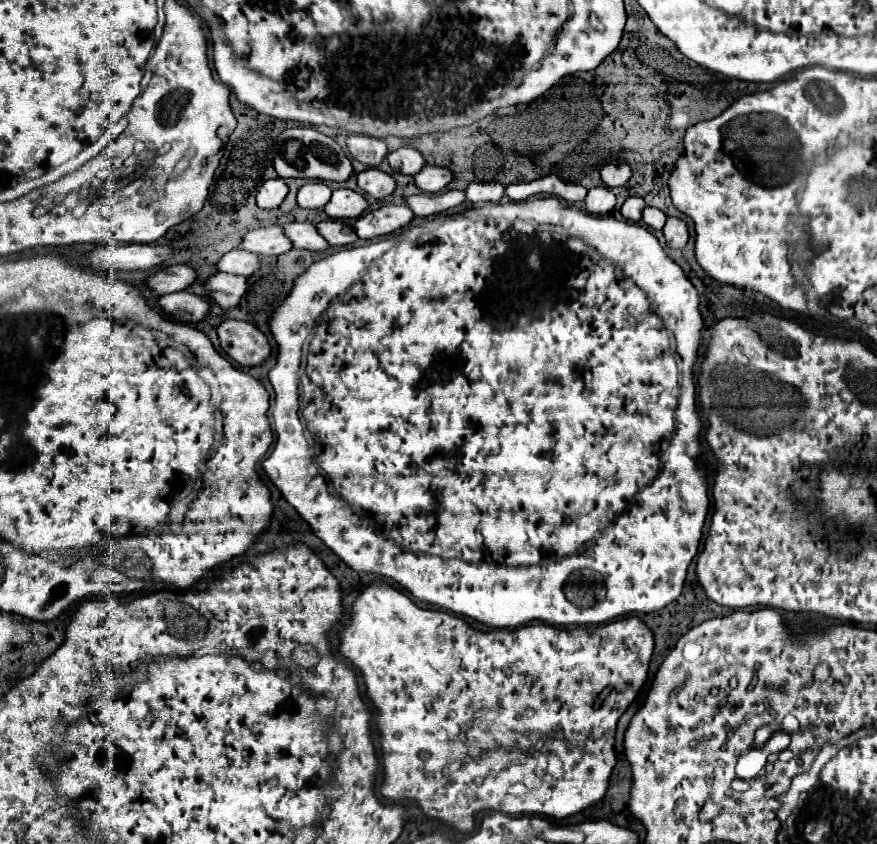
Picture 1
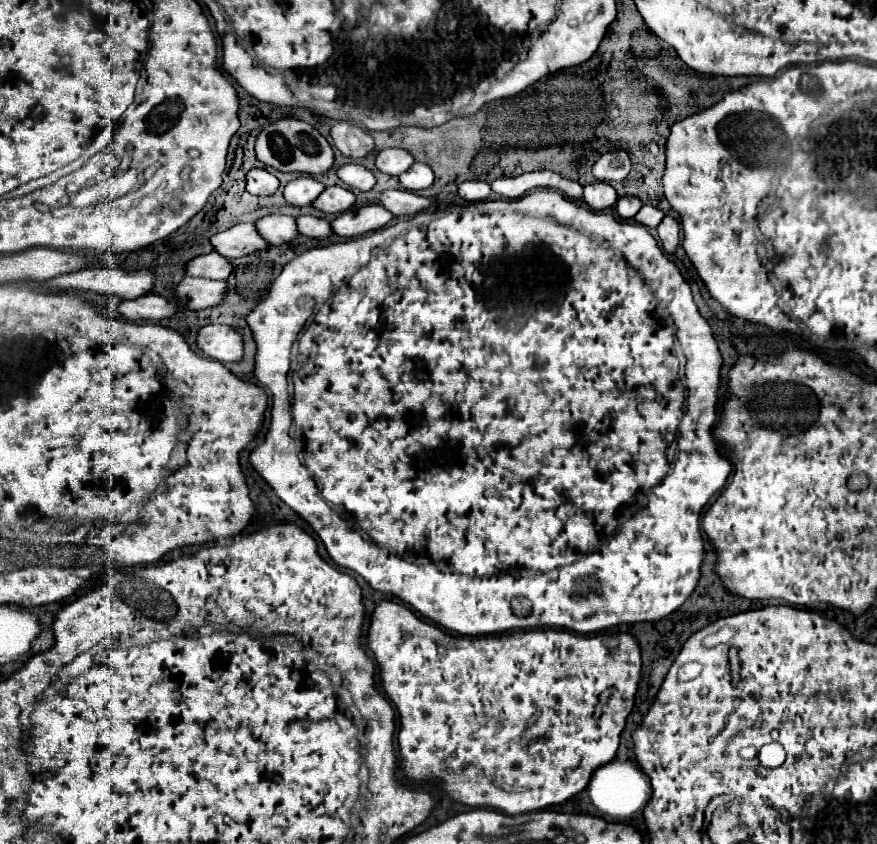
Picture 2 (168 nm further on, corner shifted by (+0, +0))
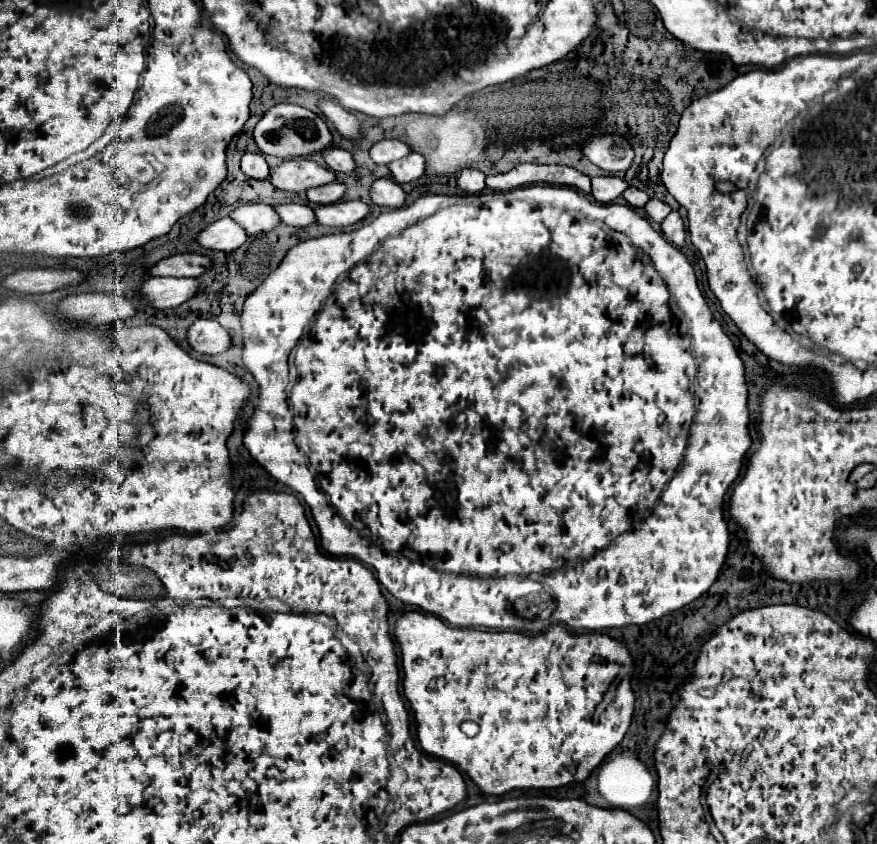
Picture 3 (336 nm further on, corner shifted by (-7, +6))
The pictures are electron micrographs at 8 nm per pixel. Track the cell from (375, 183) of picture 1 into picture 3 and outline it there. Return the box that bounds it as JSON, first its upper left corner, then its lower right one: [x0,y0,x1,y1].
[323,148,357,174]

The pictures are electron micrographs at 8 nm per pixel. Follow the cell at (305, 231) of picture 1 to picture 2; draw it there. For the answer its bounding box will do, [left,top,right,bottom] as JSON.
[256,214,298,244]

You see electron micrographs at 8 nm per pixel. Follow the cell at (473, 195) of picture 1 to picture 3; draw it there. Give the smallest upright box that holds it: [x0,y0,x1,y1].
[457,168,485,194]

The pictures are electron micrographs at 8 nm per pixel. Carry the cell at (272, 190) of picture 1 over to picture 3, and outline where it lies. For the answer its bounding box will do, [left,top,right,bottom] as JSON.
[241,152,269,180]

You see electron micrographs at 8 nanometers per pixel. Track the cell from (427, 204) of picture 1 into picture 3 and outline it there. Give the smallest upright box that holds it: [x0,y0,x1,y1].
[371,178,407,208]

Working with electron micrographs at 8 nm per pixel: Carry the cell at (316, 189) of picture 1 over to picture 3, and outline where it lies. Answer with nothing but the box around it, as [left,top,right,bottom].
[269,160,335,194]

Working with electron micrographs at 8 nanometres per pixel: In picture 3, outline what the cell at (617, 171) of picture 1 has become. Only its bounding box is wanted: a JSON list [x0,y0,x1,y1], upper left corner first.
[583,136,633,174]

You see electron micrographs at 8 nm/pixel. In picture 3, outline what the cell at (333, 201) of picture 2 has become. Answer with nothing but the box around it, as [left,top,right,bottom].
[307,182,347,204]

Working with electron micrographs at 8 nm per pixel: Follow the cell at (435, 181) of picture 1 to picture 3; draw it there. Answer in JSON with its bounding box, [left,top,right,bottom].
[389,154,425,184]

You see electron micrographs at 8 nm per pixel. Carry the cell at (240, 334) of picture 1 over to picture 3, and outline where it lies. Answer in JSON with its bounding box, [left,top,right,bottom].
[187,320,231,354]

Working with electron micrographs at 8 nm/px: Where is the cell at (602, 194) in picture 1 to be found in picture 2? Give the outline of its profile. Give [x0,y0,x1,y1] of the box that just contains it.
[584,182,616,210]

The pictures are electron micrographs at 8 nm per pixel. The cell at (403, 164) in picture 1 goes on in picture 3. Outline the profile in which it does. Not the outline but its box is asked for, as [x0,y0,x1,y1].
[369,140,413,164]

